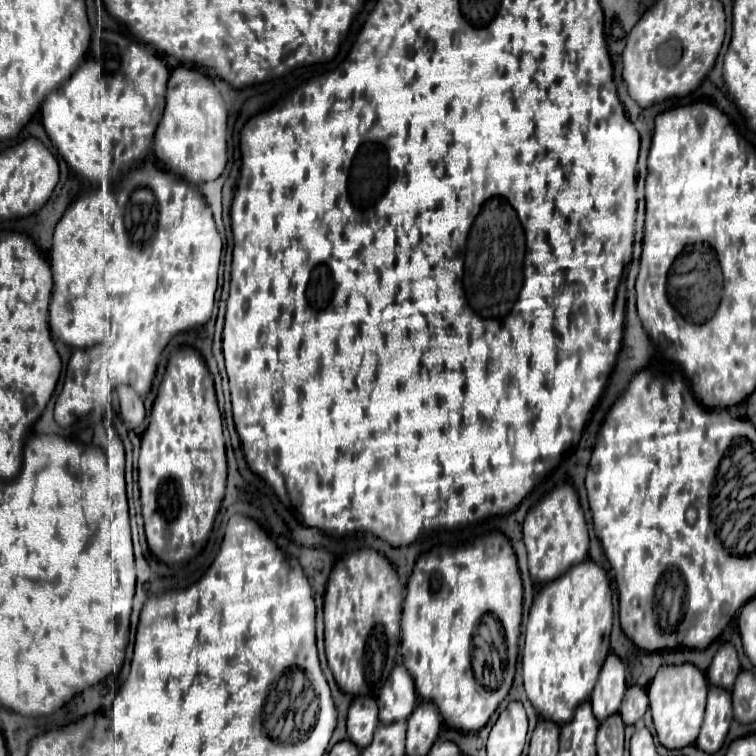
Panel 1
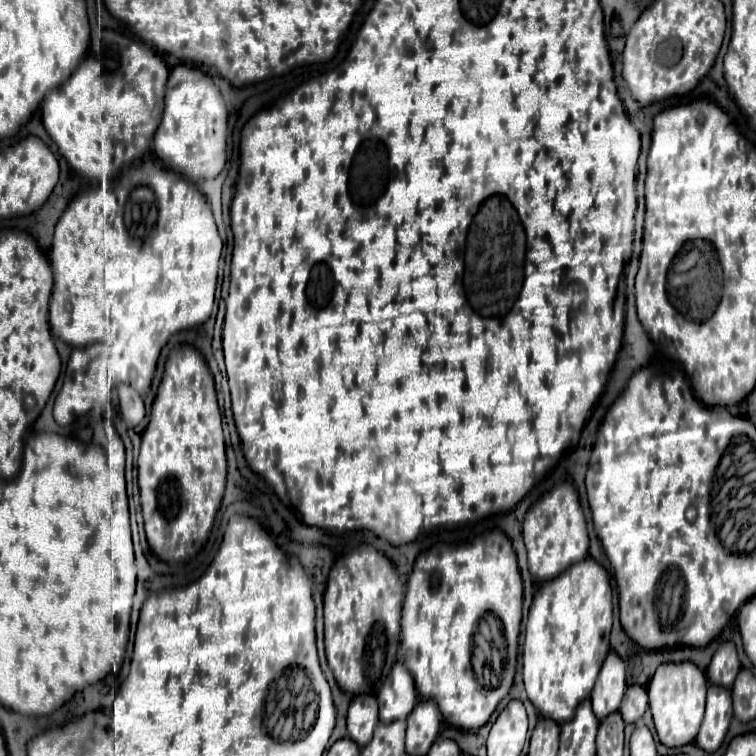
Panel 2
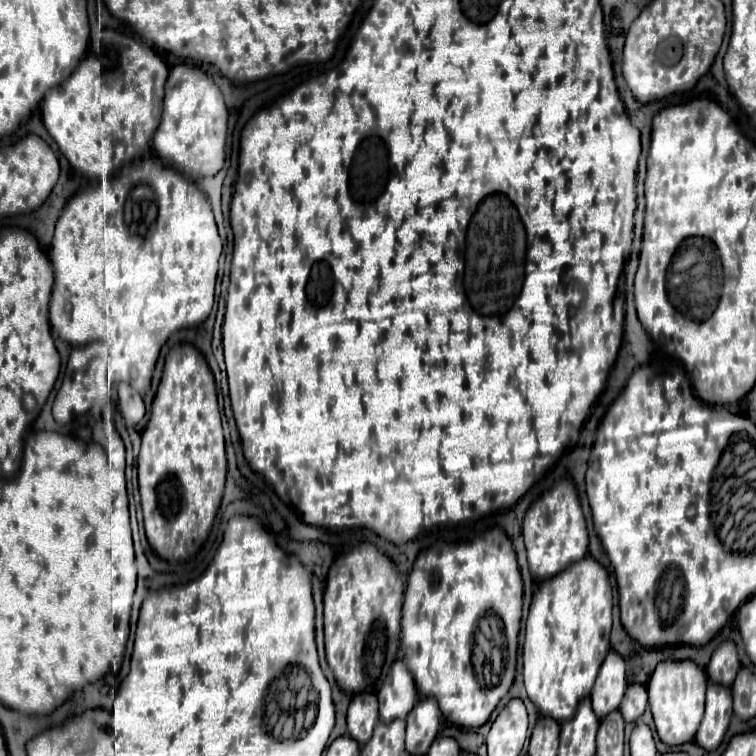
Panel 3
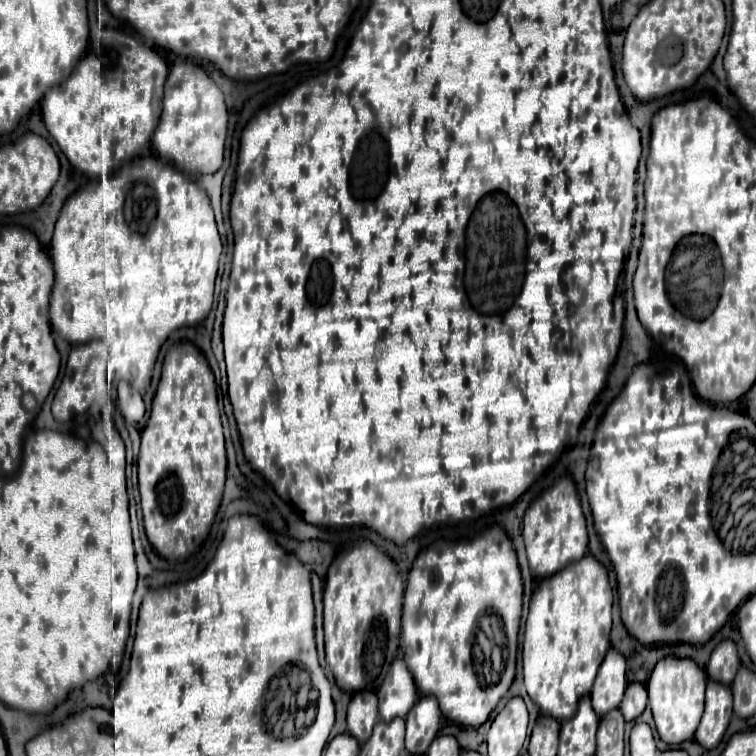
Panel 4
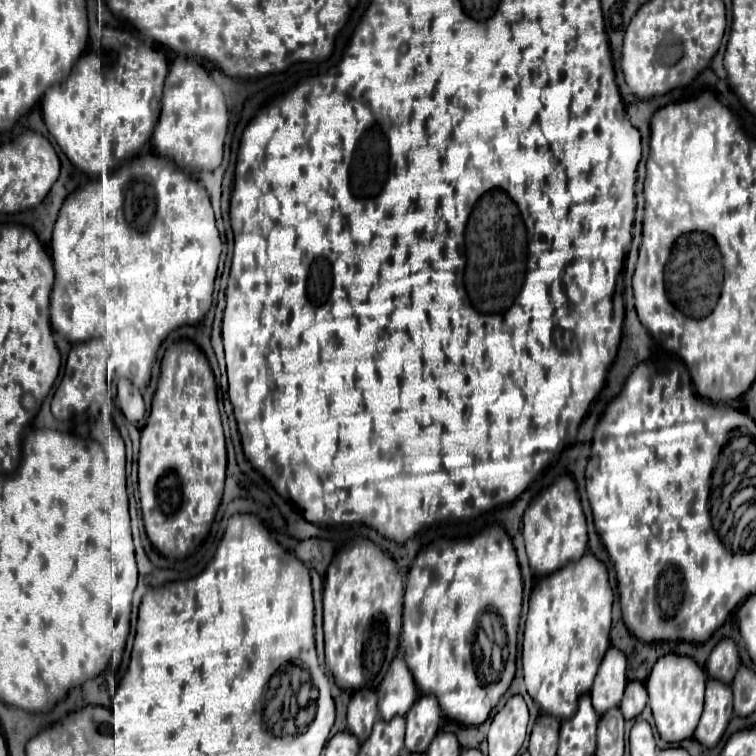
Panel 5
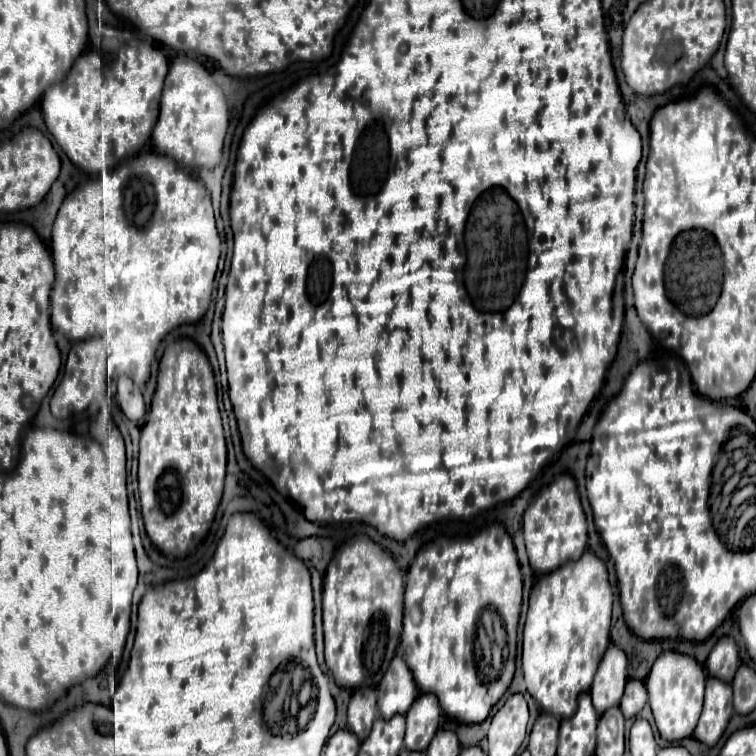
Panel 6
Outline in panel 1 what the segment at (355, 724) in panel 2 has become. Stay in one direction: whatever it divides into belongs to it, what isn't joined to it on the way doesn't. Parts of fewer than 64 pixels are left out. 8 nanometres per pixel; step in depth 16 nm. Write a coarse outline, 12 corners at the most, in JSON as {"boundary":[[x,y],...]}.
{"boundary":[[356,696],[348,710],[348,738],[364,748],[378,726],[372,696]]}

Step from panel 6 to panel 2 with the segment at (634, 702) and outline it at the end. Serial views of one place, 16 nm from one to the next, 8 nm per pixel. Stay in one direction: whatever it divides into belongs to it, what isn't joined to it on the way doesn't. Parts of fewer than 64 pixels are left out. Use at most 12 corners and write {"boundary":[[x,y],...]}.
{"boundary":[[628,686],[620,714],[638,722],[648,708],[646,688]]}

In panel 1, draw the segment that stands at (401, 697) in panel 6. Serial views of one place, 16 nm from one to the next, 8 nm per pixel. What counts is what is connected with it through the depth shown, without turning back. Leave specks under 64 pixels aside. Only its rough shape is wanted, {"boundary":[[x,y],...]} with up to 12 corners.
{"boundary":[[404,664],[378,696],[380,722],[406,720],[418,696]]}

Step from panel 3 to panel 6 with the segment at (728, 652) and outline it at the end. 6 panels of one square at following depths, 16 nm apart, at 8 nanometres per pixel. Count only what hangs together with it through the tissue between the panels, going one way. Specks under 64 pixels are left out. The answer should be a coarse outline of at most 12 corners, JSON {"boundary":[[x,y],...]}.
{"boundary":[[722,636],[708,660],[708,674],[730,682],[738,666],[736,642]]}

